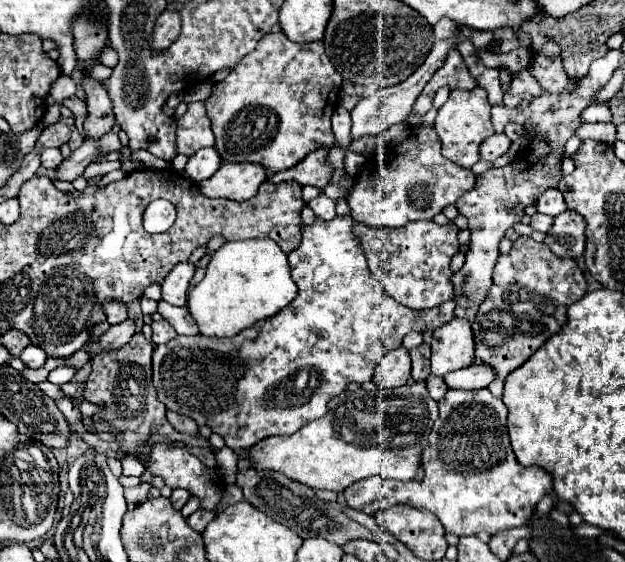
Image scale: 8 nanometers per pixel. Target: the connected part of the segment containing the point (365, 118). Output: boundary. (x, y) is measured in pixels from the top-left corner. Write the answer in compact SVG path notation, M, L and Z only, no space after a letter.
M452 36L450 40L440 40L432 46L430 54L426 56L424 64L410 76L406 78L402 84L396 84L396 86L390 86L390 88L380 88L378 92L374 92L372 96L366 96L362 98L354 108L352 108L352 138L358 140L362 136L368 136L368 134L382 134L386 128L390 128L392 124L398 124L398 122L404 122L408 116L410 116L410 110L416 102L416 98L420 96L422 88L426 86L426 80L430 80L430 76L434 76L434 72L444 64L448 52L452 48L458 46L458 38Z

